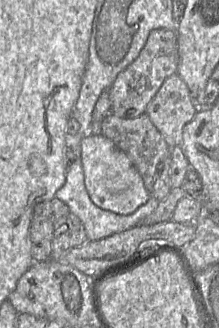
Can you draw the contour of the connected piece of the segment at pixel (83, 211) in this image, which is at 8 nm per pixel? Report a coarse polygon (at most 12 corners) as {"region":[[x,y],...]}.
{"region":[[82,160],[66,168],[55,193],[81,220],[88,240],[133,228],[156,210],[150,197],[132,214],[118,215],[92,202]]}

